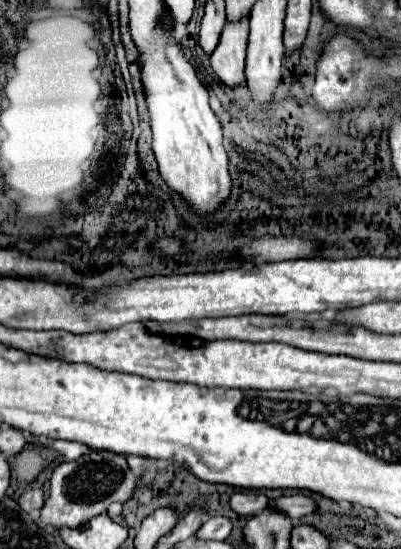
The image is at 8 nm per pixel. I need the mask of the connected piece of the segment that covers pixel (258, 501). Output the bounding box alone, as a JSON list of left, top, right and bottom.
[229,492,267,516]

